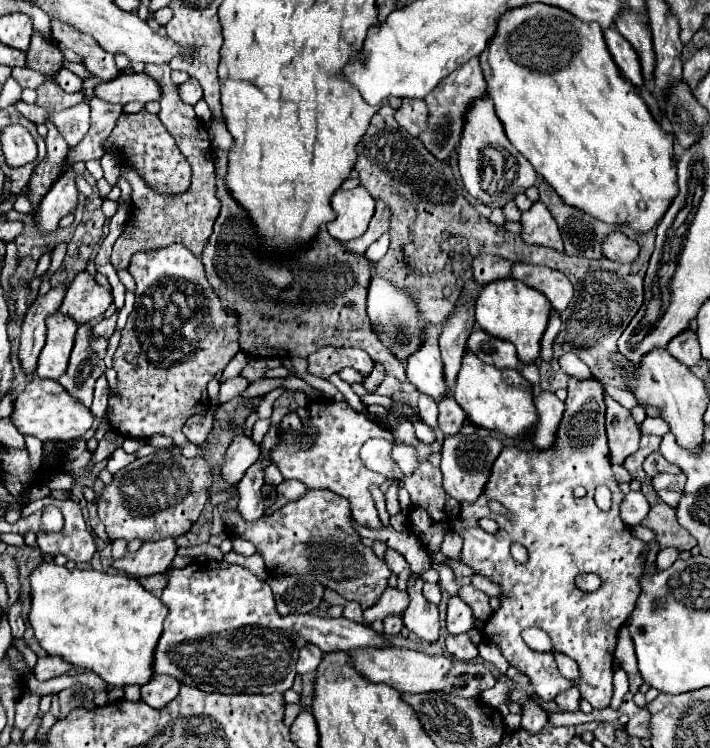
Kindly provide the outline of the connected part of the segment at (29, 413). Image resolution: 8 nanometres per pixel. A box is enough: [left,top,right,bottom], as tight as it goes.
[11,376,93,442]

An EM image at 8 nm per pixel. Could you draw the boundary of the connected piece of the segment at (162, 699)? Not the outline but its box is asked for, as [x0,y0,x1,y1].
[141,674,181,708]

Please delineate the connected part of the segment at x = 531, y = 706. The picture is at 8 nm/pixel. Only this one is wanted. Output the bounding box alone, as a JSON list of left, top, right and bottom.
[521,698,547,732]

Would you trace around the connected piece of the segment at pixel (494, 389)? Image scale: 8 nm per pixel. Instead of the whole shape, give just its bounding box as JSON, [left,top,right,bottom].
[453,352,537,438]

